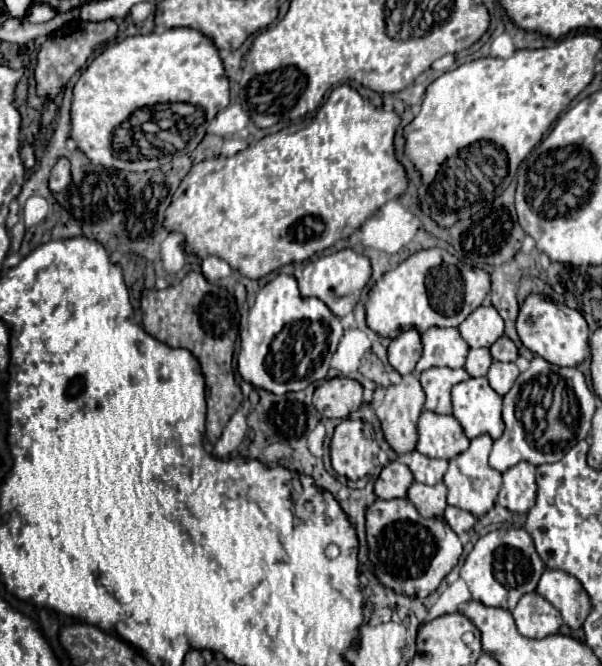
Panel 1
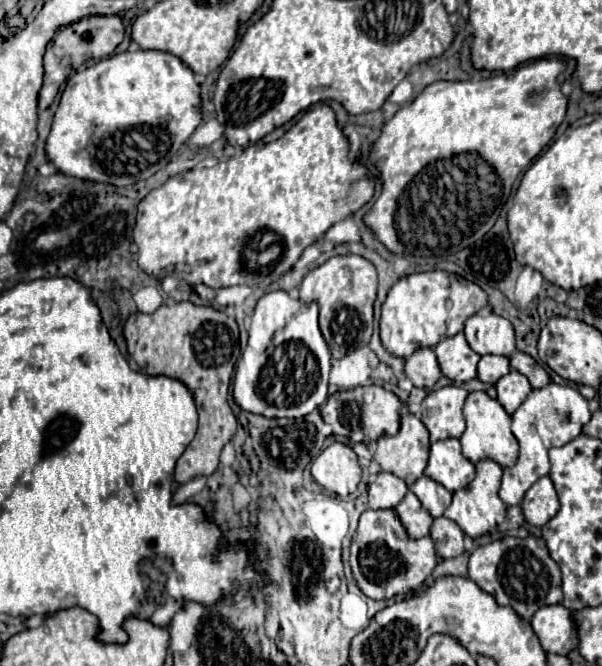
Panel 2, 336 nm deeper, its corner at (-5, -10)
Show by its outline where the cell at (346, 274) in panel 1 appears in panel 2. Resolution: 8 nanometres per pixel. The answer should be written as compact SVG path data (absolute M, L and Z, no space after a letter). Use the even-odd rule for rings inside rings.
M333 256L319 268L311 270L301 284L303 302L319 304L319 328L333 358L349 350L367 346L373 334L373 304L377 300L377 271L361 256Z

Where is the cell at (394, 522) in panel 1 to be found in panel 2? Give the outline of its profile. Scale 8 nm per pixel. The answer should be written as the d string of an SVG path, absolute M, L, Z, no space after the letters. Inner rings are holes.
M367 510L361 514L353 534L349 564L353 578L365 596L373 600L389 600L395 598L395 594L419 588L435 568L437 554L429 536L419 540L409 538L393 510Z

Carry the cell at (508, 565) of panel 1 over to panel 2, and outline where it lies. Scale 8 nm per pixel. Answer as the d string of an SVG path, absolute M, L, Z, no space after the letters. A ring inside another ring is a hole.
M505 536L487 546L479 546L469 558L469 578L485 592L489 592L499 606L511 606L521 618L529 620L539 608L547 604L561 604L561 572L551 560L543 538L511 538Z

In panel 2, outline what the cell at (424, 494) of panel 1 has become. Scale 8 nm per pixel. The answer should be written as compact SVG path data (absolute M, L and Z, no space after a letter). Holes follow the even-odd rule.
M407 492L405 498L395 506L395 512L401 524L411 538L423 538L429 534L429 526L433 524L431 514L421 506L419 498L413 492Z

